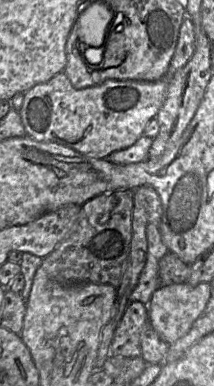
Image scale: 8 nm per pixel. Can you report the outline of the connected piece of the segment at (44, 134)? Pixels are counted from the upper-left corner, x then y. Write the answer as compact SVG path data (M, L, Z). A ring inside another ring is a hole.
M185 17L166 76L155 82L107 80L96 86L76 89L64 72L24 93L20 109L22 124L35 141L56 143L85 156L106 159L116 151L131 147L144 133L148 122L156 118L164 104L169 83L195 51L194 26Z

